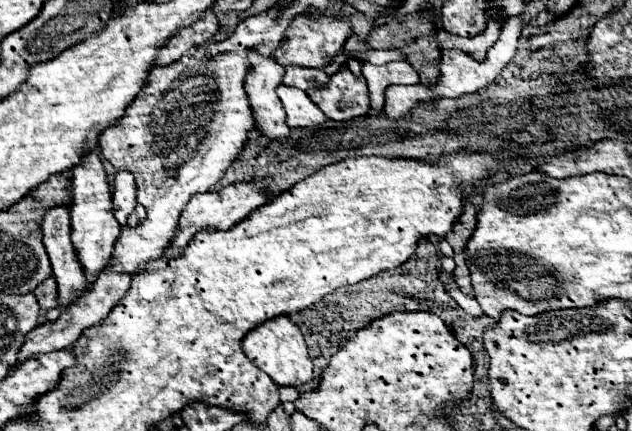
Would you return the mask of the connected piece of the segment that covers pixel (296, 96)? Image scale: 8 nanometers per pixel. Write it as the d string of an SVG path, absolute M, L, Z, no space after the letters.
M280 85L276 93L286 109L286 125L290 129L316 129L326 121L326 115L310 101L310 97L304 91Z

